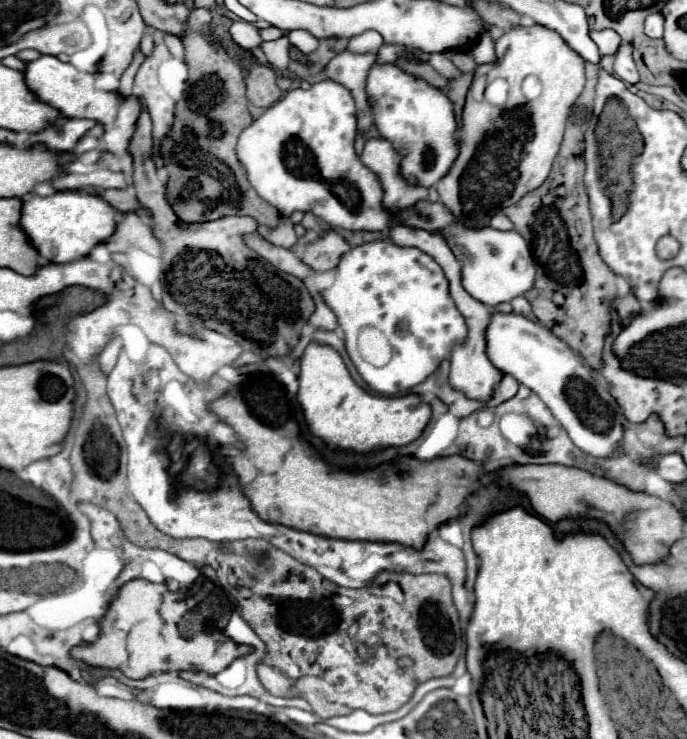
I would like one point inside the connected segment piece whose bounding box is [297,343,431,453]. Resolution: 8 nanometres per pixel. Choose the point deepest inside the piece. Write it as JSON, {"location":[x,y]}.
{"location":[344,416]}

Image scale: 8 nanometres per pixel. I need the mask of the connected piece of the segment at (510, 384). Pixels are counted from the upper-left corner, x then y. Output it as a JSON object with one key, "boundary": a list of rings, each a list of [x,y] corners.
{"boundary":[[[507,375],[507,377],[499,383],[499,387],[497,387],[497,393],[499,393],[499,395],[503,395],[503,397],[505,397],[505,401],[507,401],[507,399],[511,399],[511,397],[515,397],[515,395],[517,395],[517,391],[519,391],[519,381],[517,381],[517,379],[513,379],[511,375]]]}

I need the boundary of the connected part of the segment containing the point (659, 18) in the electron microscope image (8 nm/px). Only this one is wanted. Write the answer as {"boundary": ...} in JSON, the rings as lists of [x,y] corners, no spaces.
{"boundary":[[[657,11],[657,13],[651,13],[647,19],[645,19],[645,33],[653,39],[659,39],[663,35],[663,23],[665,23],[665,17]]]}

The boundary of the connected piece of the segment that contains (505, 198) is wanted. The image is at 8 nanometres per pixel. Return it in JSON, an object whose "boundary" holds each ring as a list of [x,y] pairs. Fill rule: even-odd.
{"boundary":[[[539,25],[513,27],[501,39],[497,39],[495,51],[497,51],[497,61],[479,65],[475,69],[473,85],[467,93],[467,103],[463,111],[463,125],[459,131],[461,153],[455,165],[451,167],[451,173],[447,173],[447,177],[443,177],[443,181],[435,185],[441,197],[441,203],[453,213],[453,217],[459,223],[463,223],[469,229],[487,227],[491,217],[499,213],[499,209],[505,209],[517,203],[523,195],[543,185],[543,181],[547,179],[551,171],[553,159],[559,153],[559,145],[563,139],[563,131],[565,131],[565,123],[571,113],[571,107],[585,85],[585,61],[559,37],[559,33],[551,29],[543,29]],[[527,75],[535,75],[541,81],[541,97],[527,99],[523,95],[521,85]],[[499,77],[509,81],[507,105],[491,105],[489,101],[483,99],[485,87]]]}

